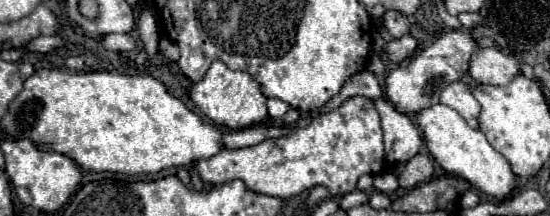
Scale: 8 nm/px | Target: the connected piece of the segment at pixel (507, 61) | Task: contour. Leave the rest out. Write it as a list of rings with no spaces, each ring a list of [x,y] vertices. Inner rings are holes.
[[[482,49],[470,61],[472,79],[482,85],[506,87],[514,77],[520,75],[520,61],[516,55],[504,53],[500,49]]]

